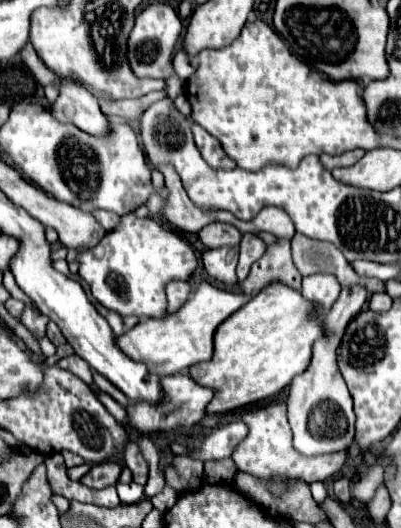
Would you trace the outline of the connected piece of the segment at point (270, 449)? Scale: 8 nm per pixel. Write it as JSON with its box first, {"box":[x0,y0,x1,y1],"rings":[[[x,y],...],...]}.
{"box":[233,403,347,485],"rings":[[[273,403],[273,405],[261,407],[261,409],[243,413],[241,419],[249,427],[249,435],[237,447],[239,451],[235,451],[233,461],[239,471],[245,471],[257,479],[269,477],[273,473],[283,473],[283,475],[289,475],[293,479],[299,479],[299,481],[305,481],[307,485],[311,485],[315,481],[329,479],[333,473],[337,473],[343,467],[343,463],[347,459],[345,451],[319,455],[319,457],[303,457],[301,453],[297,453],[291,445],[291,427],[287,423],[287,407],[283,403]]]}

